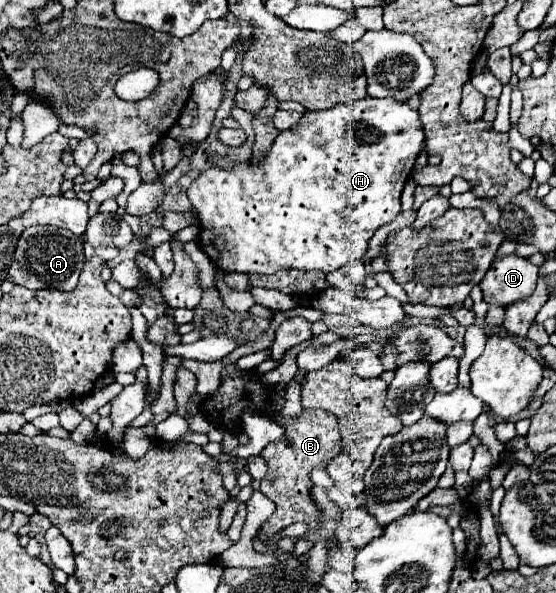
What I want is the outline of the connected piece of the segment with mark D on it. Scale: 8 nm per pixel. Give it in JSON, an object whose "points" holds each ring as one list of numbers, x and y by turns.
{"points":[[518,254,500,256,492,262,490,270,480,282,484,302,508,306,528,298,538,280,538,268]]}

